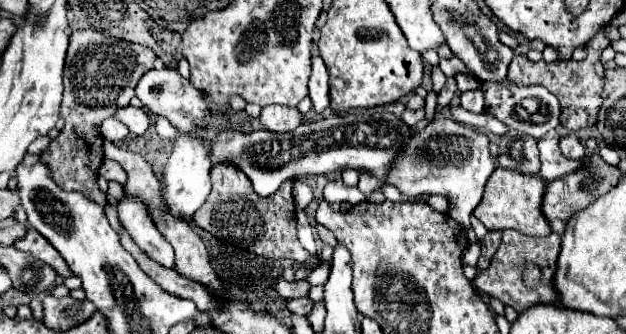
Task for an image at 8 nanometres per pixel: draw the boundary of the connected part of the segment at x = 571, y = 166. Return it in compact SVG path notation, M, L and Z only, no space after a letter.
M550 131L542 141L538 141L538 147L540 147L540 161L542 161L540 175L542 175L542 179L544 179L546 183L550 183L550 181L554 181L554 179L560 179L560 177L564 177L564 175L568 175L568 173L580 169L582 165L586 165L586 163L582 163L582 161L566 159L566 157L560 153L560 149L558 149L558 141L560 141L560 137L558 137L556 131Z

